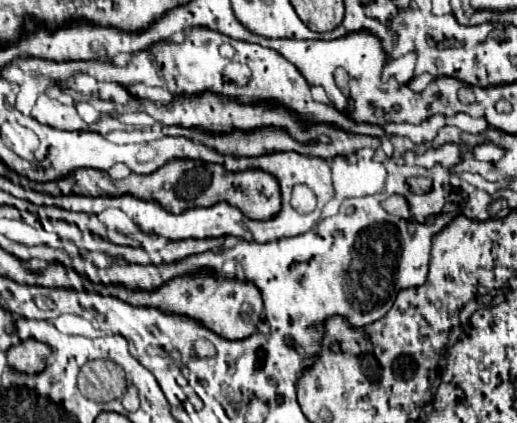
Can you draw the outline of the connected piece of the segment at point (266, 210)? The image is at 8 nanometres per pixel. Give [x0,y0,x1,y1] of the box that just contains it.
[109,159,281,221]

